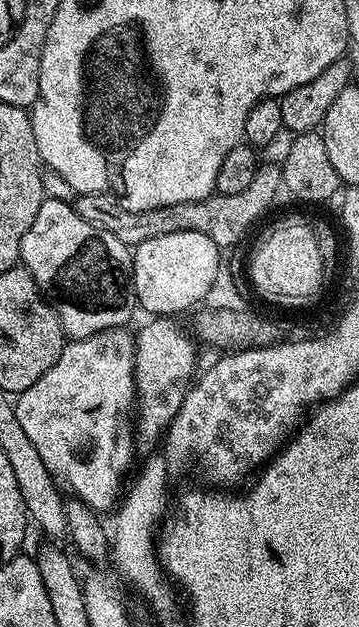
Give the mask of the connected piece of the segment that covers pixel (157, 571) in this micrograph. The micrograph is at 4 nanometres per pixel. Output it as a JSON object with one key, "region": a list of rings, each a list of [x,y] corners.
{"region":[[[152,454],[156,455],[150,456],[141,467],[136,480],[135,477],[131,480],[132,489],[129,493],[127,490],[115,512],[116,532],[113,530],[110,535],[110,563],[120,570],[120,575],[126,582],[133,583],[158,610],[168,611],[172,607],[173,588],[158,558],[158,524],[166,515],[164,505],[168,501],[170,464],[163,454]]]}

